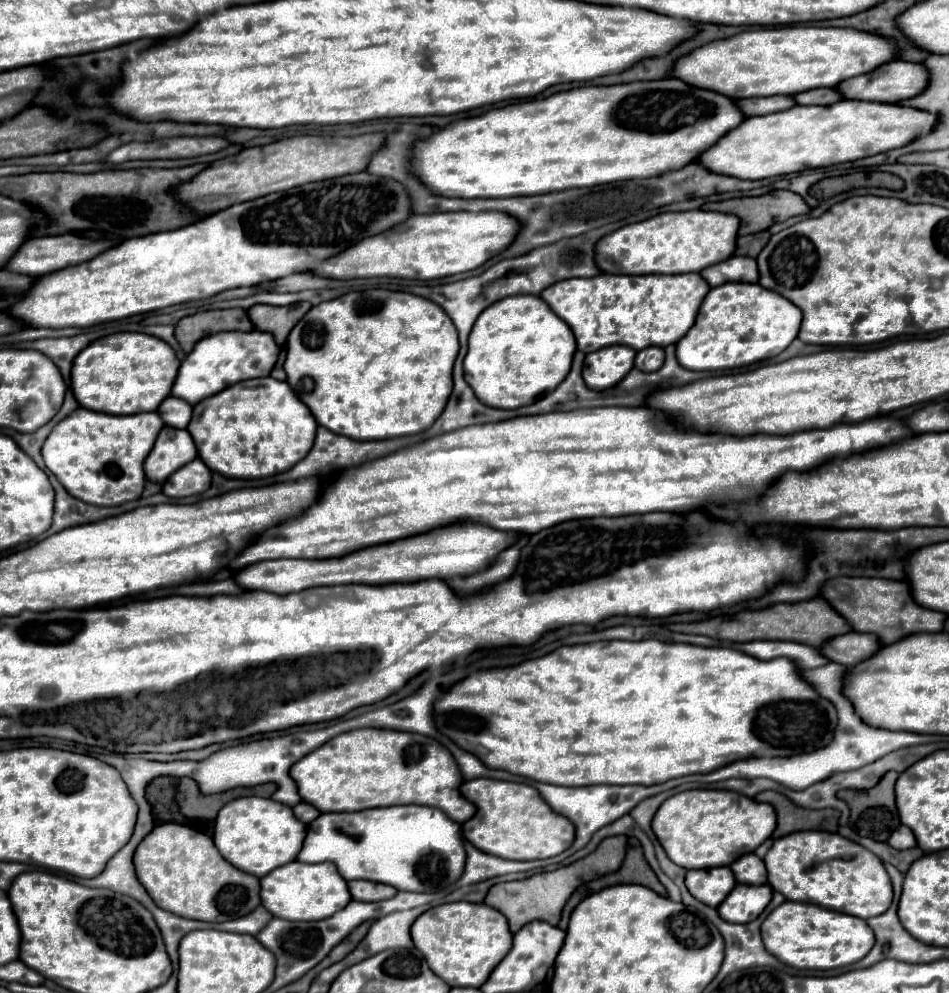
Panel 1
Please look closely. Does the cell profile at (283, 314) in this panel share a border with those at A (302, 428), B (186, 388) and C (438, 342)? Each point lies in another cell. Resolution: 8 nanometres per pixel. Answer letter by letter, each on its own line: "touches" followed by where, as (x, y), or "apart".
A: apart
B: touches (270, 333)
C: touches (296, 324)

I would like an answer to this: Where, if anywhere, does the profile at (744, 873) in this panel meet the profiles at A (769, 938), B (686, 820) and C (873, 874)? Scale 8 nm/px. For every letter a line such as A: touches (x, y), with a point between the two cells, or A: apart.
A: apart
B: touches (740, 856)
C: touches (765, 870)

